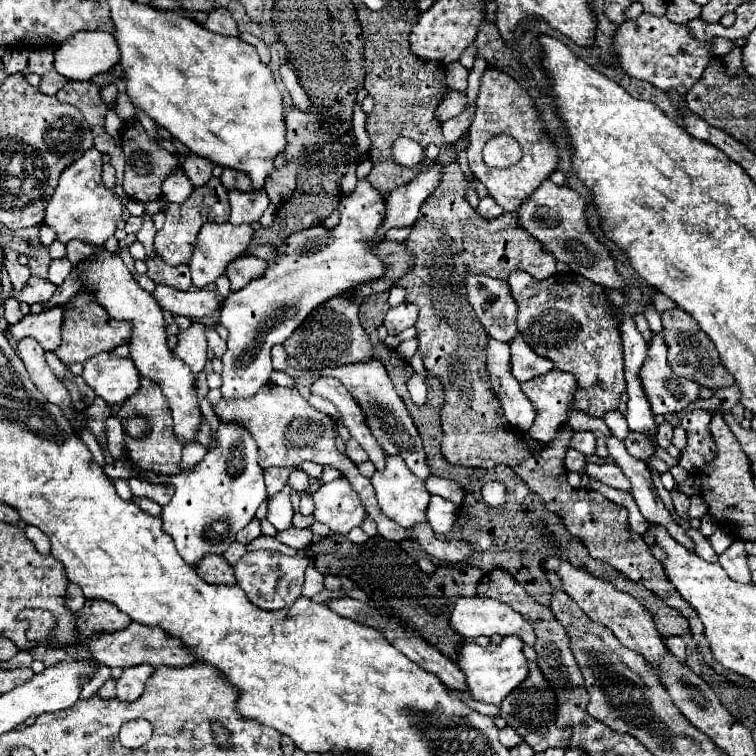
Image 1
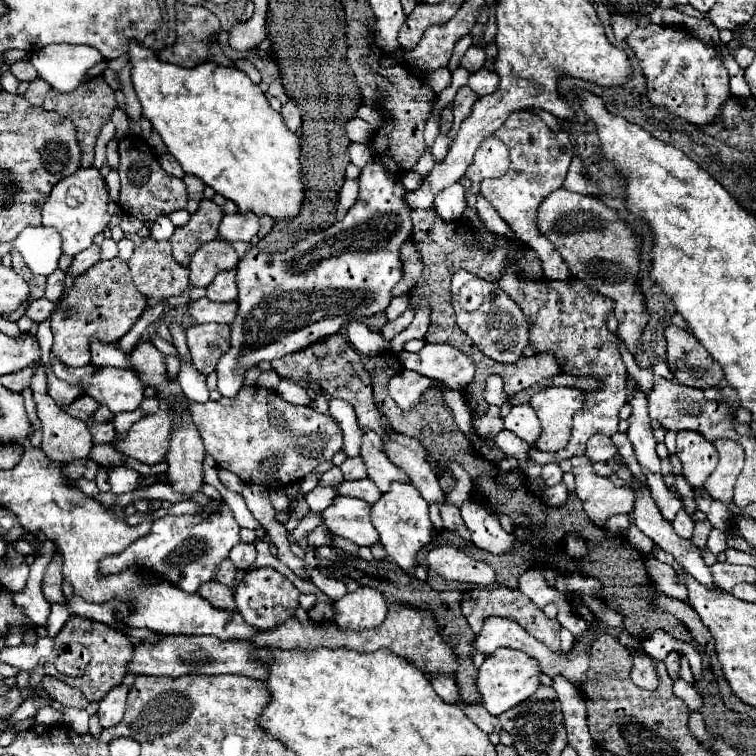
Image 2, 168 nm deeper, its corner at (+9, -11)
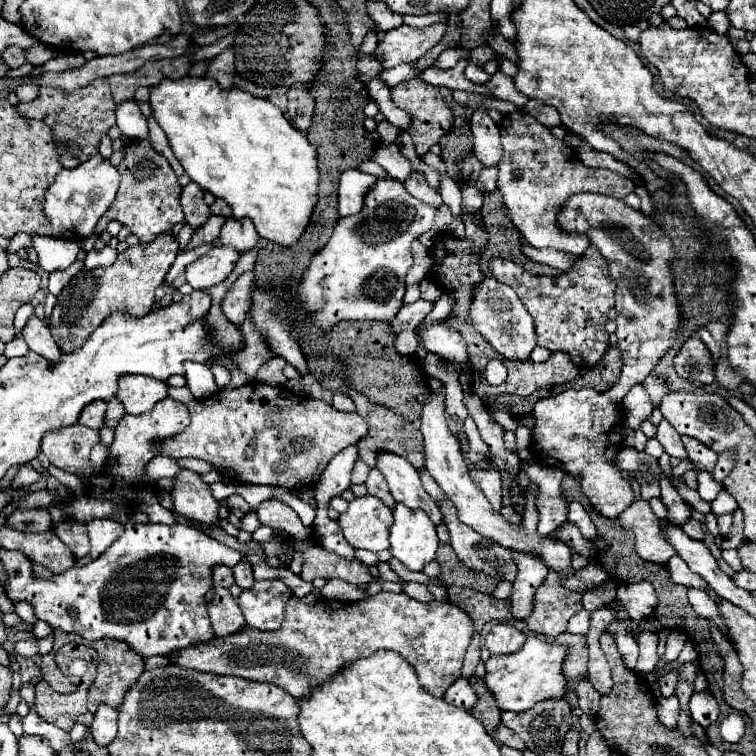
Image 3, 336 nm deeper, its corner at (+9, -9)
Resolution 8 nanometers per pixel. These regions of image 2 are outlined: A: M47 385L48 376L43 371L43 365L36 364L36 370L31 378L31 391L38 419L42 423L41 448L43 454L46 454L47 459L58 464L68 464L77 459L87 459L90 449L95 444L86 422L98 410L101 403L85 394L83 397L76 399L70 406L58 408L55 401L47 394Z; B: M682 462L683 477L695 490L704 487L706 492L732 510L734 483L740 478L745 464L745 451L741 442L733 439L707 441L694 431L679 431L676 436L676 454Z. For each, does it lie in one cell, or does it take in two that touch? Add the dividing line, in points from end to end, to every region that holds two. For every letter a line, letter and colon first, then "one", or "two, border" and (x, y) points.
A: two, border (62, 408), (74, 416), (85, 422)
B: two, border (713, 442), (718, 459), (713, 470), (703, 482), (703, 486)

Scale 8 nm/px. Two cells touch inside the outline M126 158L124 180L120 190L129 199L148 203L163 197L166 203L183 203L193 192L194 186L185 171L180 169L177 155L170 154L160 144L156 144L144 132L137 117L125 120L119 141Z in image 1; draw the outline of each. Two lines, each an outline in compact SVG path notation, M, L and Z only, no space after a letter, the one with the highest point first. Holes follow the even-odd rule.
M137 117L125 120L119 141L123 155L126 158L124 180L120 190L129 199L148 203L162 197L162 183L167 176L180 167L177 155L170 154L160 144L156 144L144 132Z
M178 168L162 183L162 197L166 203L183 203L193 192L194 186L185 171Z

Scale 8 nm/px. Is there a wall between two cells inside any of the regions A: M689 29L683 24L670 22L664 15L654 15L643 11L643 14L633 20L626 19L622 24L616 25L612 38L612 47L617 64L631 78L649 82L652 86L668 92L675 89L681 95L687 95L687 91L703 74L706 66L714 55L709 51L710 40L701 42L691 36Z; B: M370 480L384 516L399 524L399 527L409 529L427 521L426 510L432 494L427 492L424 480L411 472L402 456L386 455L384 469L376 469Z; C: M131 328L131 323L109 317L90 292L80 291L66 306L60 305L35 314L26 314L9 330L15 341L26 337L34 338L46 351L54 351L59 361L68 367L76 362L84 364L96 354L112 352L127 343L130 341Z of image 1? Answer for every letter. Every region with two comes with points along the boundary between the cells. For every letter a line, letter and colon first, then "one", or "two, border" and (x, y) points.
A: one
B: one
C: two, border (66, 306), (65, 317), (61, 326), (61, 341), (54, 351)

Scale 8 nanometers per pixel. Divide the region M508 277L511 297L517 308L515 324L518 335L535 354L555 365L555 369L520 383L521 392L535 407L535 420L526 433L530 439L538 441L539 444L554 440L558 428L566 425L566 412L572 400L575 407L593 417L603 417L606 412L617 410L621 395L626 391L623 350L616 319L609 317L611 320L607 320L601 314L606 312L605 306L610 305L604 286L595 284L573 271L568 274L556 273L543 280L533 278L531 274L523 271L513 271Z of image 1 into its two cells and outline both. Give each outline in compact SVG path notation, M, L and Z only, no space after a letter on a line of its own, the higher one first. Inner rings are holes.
M513 271L508 277L511 297L517 308L515 324L518 335L535 354L549 360L558 370L574 376L578 386L573 399L575 407L593 417L603 417L606 412L617 410L621 395L626 391L623 350L616 319L609 317L611 320L607 320L601 314L606 312L605 306L610 305L604 286L595 284L573 271L568 274L556 273L543 280L533 278L531 274L523 271Z
M557 368L520 383L521 392L523 392L530 404L535 407L535 420L526 433L532 441L538 441L539 444L542 444L554 440L558 428L566 425L568 404L574 399L577 387L577 381L575 381L572 374Z

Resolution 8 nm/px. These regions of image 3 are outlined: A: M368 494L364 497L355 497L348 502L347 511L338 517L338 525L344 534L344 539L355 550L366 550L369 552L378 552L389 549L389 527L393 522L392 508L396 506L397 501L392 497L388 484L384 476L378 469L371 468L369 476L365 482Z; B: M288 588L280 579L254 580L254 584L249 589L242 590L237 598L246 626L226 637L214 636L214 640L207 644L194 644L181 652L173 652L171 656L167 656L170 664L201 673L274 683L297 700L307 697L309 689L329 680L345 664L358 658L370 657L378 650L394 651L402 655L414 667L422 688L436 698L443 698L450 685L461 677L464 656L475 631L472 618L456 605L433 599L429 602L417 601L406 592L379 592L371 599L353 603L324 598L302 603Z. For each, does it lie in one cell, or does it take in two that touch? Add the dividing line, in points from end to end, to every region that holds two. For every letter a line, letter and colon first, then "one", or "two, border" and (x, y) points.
A: two, border (368, 494), (376, 496), (391, 509)
B: two, border (293, 596), (286, 603), (281, 623), (277, 629), (265, 631), (246, 626)

